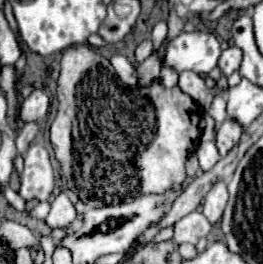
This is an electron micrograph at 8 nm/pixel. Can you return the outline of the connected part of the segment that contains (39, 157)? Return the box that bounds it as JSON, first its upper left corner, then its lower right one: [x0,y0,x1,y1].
[18,143,54,203]

